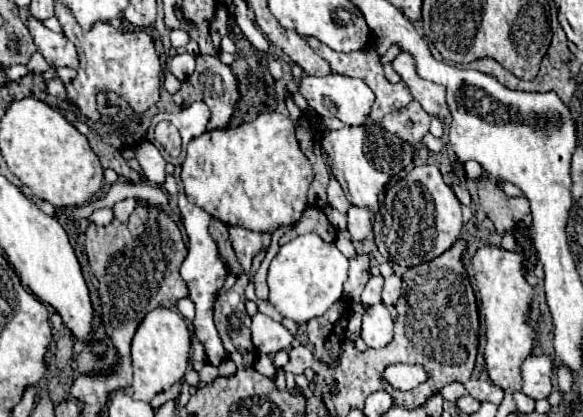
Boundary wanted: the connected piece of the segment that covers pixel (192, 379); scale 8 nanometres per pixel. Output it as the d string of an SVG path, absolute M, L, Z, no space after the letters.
M190 333L190 340L191 340L191 350L189 353L189 360L188 360L188 367L187 372L185 373L185 380L187 380L187 384L189 386L199 386L199 376L197 376L197 372L193 369L191 360L192 360L192 354L193 354L193 333Z

